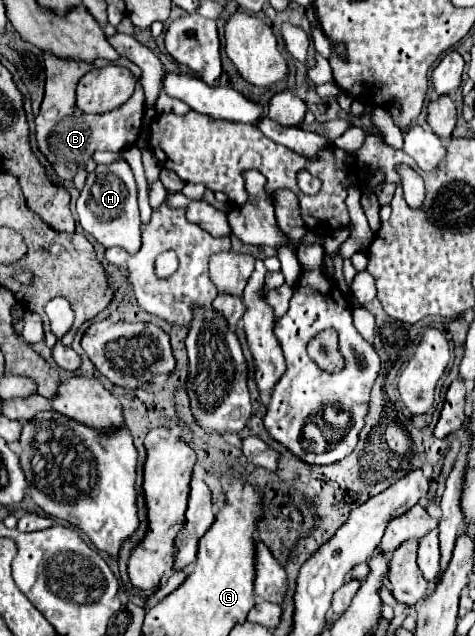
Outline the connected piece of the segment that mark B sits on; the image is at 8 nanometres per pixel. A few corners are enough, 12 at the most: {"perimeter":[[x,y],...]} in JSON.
{"perimeter":[[44,52],[46,92],[36,140],[60,180],[96,150],[138,140],[144,90],[104,114],[76,106],[76,84],[108,60]]}

